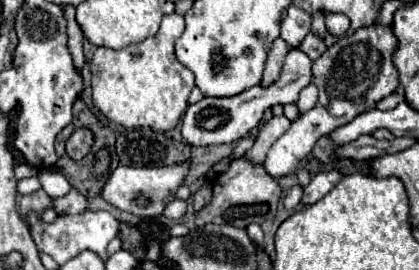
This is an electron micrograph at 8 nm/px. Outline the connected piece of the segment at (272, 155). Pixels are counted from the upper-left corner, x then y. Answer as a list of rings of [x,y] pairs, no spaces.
[[[374,23],[356,33],[342,37],[334,43],[322,57],[318,57],[312,65],[312,81],[320,89],[320,99],[314,109],[292,121],[290,129],[270,147],[268,157],[264,161],[264,169],[270,177],[280,179],[292,175],[298,165],[310,155],[318,137],[334,131],[340,125],[350,123],[358,113],[374,109],[376,103],[398,87],[398,71],[392,63],[392,53],[396,51],[396,35],[390,25]]]

